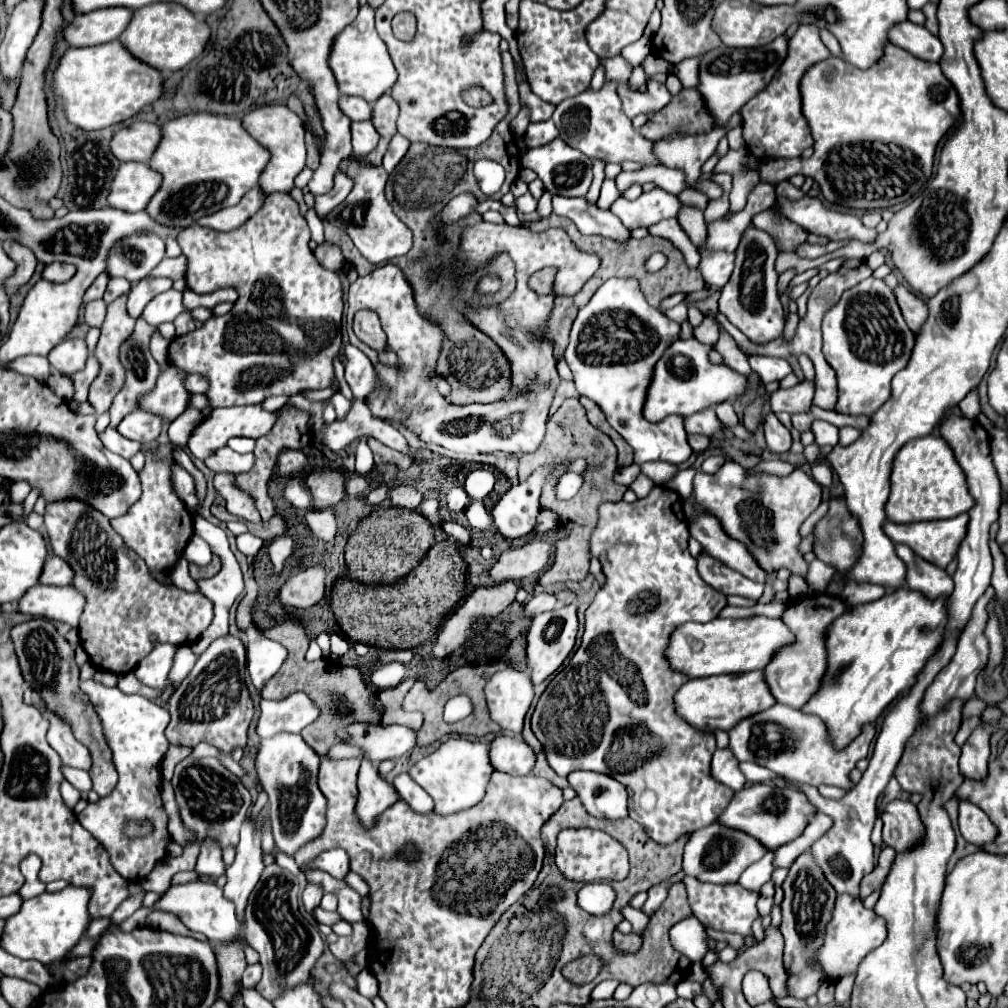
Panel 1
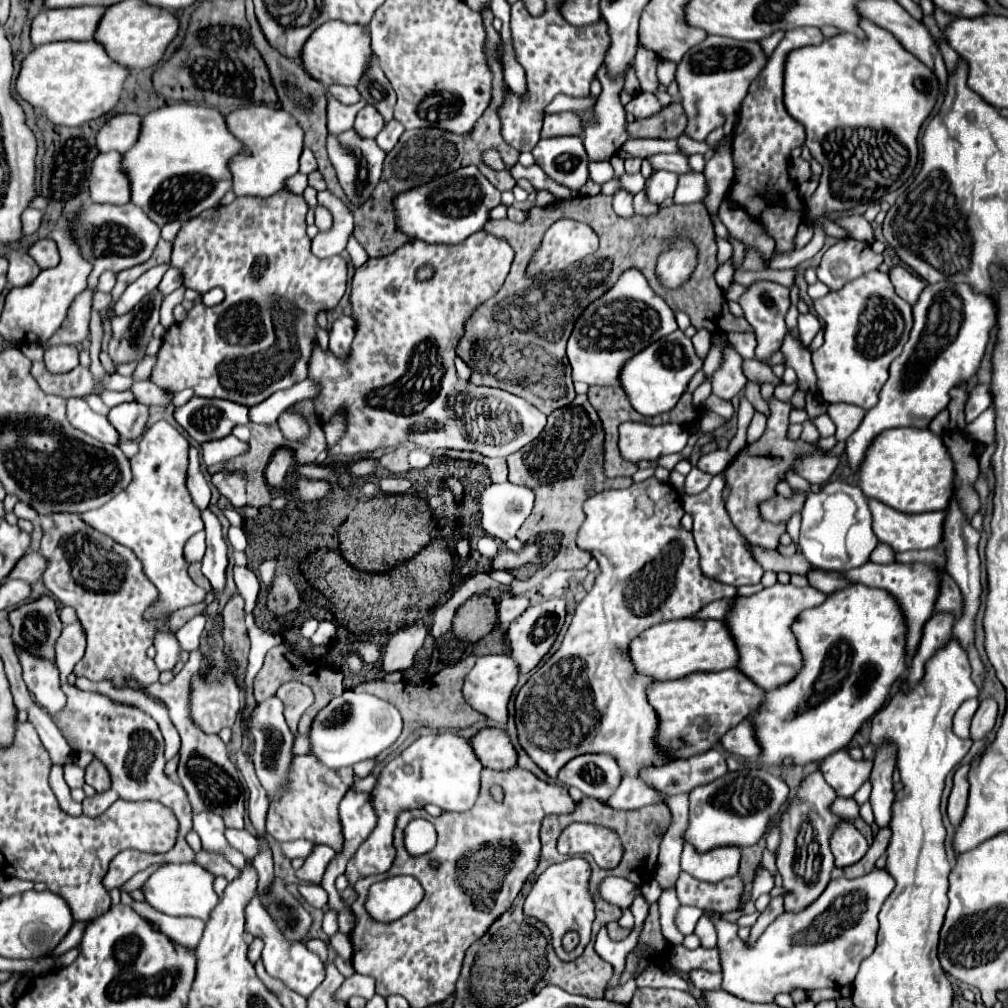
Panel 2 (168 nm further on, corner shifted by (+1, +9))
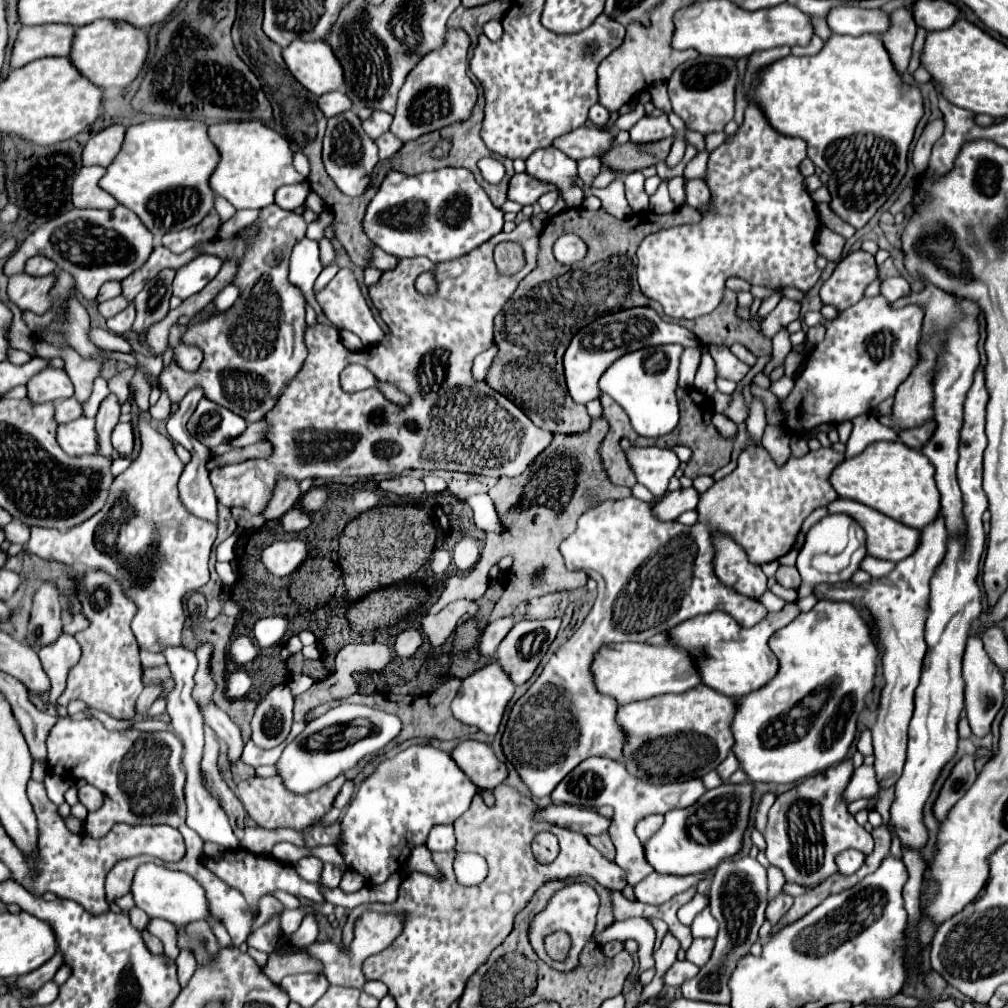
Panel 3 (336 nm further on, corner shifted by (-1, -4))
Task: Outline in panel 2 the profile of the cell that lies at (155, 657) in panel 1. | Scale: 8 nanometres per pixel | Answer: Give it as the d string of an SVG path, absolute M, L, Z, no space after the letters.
M198 614L194 616L190 622L186 622L180 630L178 630L178 642L184 650L196 650L200 644L200 636L204 634L206 628L206 616Z

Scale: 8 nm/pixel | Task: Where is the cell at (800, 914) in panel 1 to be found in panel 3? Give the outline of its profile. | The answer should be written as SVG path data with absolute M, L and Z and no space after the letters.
M846 759L794 785L772 805L764 833L764 839L768 843L766 857L770 865L778 867L784 873L786 881L800 877L828 877L836 873L838 867L834 863L834 857L846 849L858 849L864 855L872 853L872 835L854 821L854 817L846 811L846 803L840 799L840 793L848 785L852 771L852 761Z

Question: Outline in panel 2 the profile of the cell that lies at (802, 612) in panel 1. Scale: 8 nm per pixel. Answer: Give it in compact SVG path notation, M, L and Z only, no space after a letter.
M774 584L752 596L736 596L730 612L724 616L726 628L738 650L736 670L764 690L772 690L774 686L794 678L802 664L802 656L798 654L794 634L790 634L790 622L794 622L802 610L820 606L824 598L826 594L812 586L798 588L794 584Z

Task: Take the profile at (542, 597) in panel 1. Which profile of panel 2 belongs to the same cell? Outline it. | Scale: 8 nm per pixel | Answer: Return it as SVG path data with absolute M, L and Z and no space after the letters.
M504 596L498 602L498 620L500 620L500 626L508 628L510 622L514 622L528 606L530 606L530 602L524 596Z

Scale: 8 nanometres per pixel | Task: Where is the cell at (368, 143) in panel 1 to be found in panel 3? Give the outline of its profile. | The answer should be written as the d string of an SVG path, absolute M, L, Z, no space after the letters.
M374 111L364 123L364 131L370 139L378 139L382 133L386 133L390 129L392 123L392 115L384 115L384 111Z

